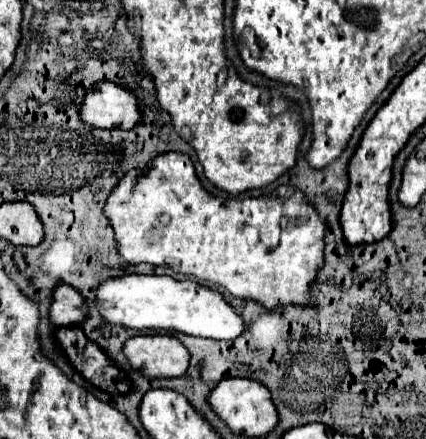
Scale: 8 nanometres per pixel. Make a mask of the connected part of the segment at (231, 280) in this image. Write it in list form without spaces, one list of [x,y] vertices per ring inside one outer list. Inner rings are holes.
[[[163,153],[147,169],[127,173],[115,193],[109,195],[105,215],[115,229],[119,253],[127,263],[151,263],[169,265],[177,273],[193,275],[197,279],[221,285],[231,295],[241,299],[253,299],[267,309],[299,305],[313,307],[311,285],[317,281],[319,269],[323,267],[323,237],[325,225],[319,219],[315,205],[301,193],[293,197],[215,197],[211,195],[195,175],[193,163],[185,153]],[[281,219],[301,219],[299,225],[281,227]]]

